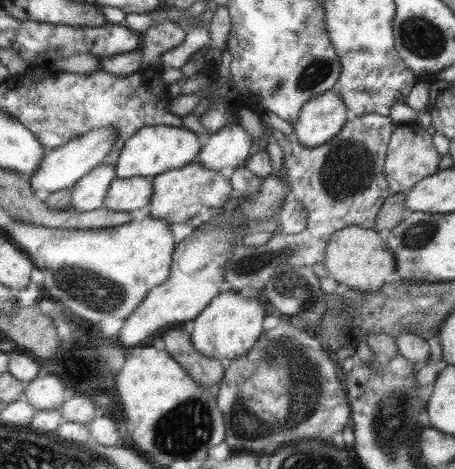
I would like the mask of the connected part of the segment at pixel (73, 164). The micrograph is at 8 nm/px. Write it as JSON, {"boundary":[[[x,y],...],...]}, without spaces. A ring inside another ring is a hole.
{"boundary":[[[112,128],[92,129],[78,138],[68,141],[60,148],[54,148],[45,152],[42,161],[36,171],[28,177],[34,192],[46,189],[48,193],[71,188],[83,175],[92,171],[98,164],[107,162],[114,147],[123,142],[119,139],[116,130]]]}

